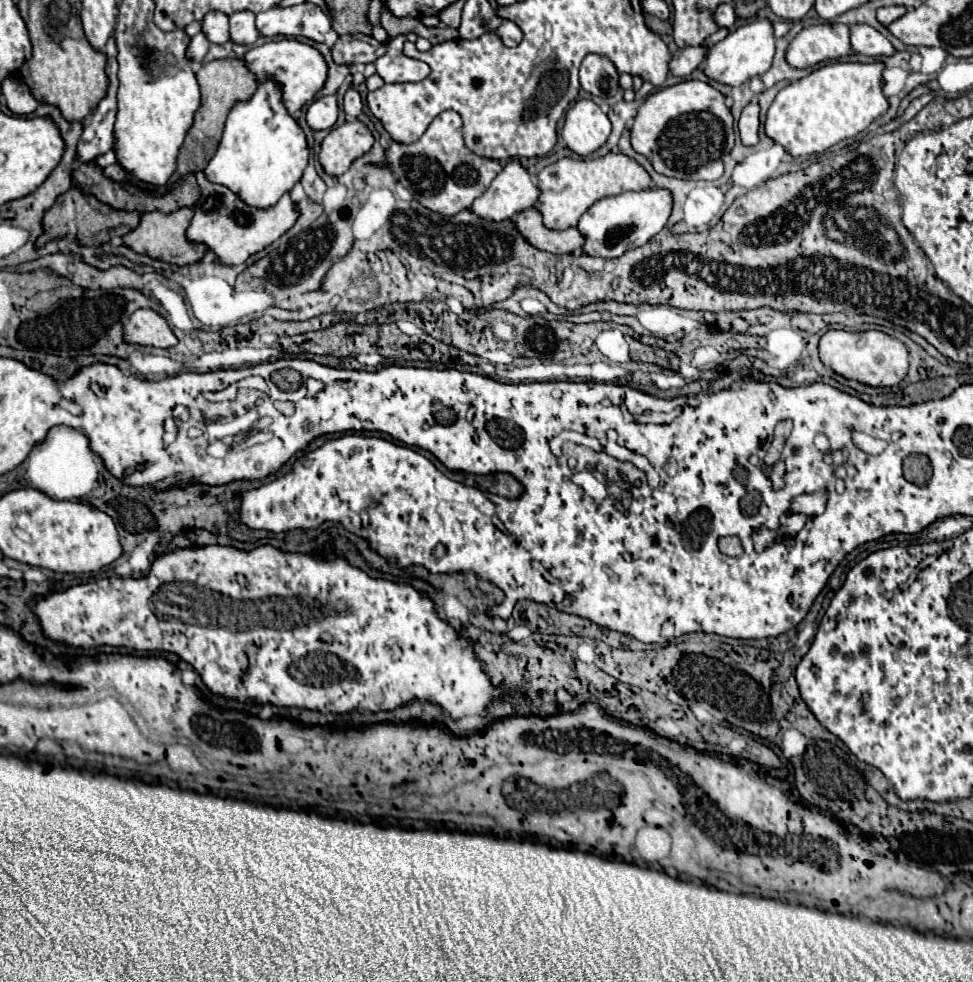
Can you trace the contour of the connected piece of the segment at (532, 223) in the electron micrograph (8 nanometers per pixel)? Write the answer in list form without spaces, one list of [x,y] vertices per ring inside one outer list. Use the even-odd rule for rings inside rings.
[[[527,208],[513,218],[519,234],[531,242],[531,246],[551,252],[551,254],[569,254],[583,246],[583,236],[577,228],[567,230],[549,230],[541,222],[541,214],[535,208]]]

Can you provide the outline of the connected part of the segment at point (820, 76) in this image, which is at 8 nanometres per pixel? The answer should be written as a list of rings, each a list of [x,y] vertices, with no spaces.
[[[833,62],[825,64],[801,80],[785,86],[769,106],[765,118],[765,134],[779,146],[783,146],[793,158],[821,154],[829,146],[857,136],[877,116],[889,108],[883,96],[883,64],[857,64],[857,62]]]

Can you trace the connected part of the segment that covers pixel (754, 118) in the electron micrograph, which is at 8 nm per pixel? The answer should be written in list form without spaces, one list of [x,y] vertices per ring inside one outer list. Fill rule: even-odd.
[[[751,102],[743,108],[739,118],[739,136],[745,146],[755,146],[759,142],[759,104]]]

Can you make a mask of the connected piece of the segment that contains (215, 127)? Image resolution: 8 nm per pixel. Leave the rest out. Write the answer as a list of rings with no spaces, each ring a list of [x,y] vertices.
[[[213,60],[213,62],[207,62],[197,72],[197,82],[201,86],[201,106],[199,106],[199,110],[195,114],[195,122],[193,122],[193,126],[191,126],[189,134],[185,136],[185,142],[181,146],[177,178],[205,170],[207,162],[215,156],[215,150],[219,146],[223,126],[225,126],[225,120],[227,120],[227,114],[231,112],[231,106],[235,106],[235,102],[243,102],[243,100],[251,98],[251,94],[255,94],[255,90],[257,90],[257,80],[245,68],[243,60]]]

